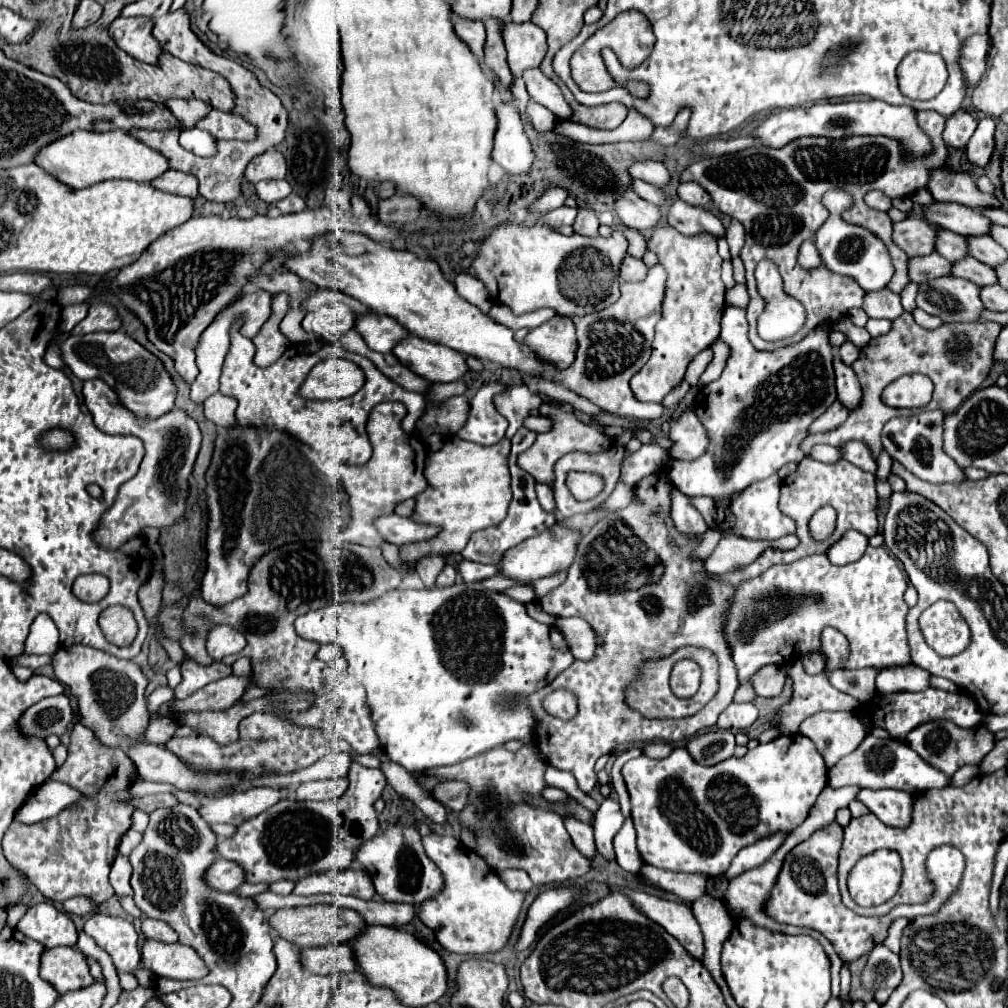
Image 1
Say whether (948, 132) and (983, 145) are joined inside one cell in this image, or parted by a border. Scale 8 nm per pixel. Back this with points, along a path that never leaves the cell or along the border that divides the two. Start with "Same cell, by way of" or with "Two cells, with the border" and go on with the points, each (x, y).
Two cells, with the border (964, 150), (964, 148), (967, 146), (967, 143), (969, 142), (969, 139), (973, 136), (973, 133), (975, 132), (977, 125), (979, 124), (979, 117)

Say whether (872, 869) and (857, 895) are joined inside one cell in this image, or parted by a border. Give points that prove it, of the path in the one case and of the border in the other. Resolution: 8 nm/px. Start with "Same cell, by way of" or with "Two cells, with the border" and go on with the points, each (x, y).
Same cell, by way of (868, 884)

